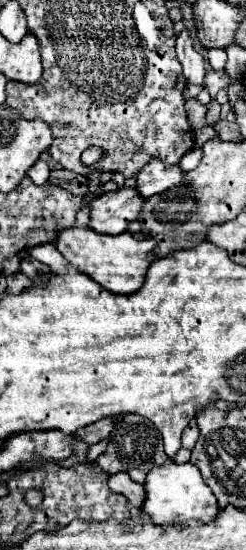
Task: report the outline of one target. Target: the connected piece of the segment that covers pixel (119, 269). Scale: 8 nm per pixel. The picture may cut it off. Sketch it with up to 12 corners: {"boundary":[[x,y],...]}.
{"boundary":[[59,229],[55,247],[103,289],[143,285],[155,239]]}

